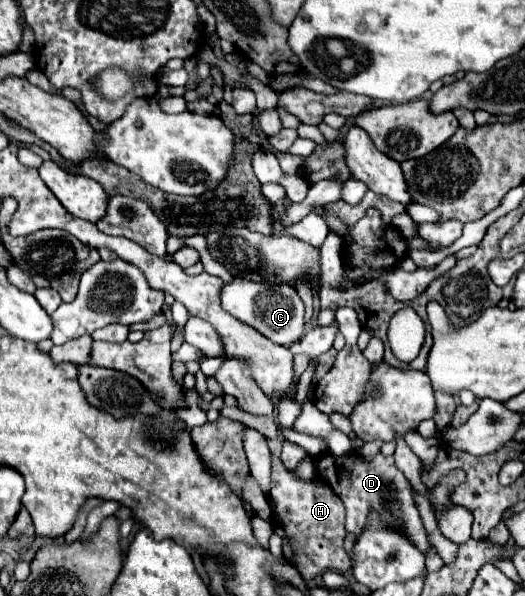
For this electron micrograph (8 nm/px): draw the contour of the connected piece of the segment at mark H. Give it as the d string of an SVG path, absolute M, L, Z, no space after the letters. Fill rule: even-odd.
M273 458L269 504L273 510L273 528L283 538L283 556L305 580L311 580L327 570L345 572L351 568L351 560L343 548L347 534L345 508L331 488L315 488L311 482L299 480L279 458Z

